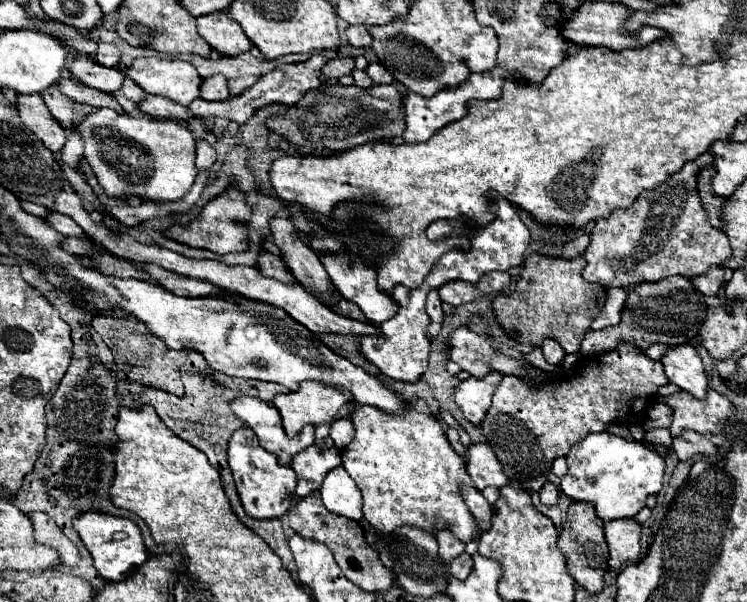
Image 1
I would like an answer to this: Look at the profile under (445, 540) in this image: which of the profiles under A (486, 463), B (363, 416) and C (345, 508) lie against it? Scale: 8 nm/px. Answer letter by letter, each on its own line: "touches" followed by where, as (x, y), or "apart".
A: apart
B: touches (453, 534)
C: apart

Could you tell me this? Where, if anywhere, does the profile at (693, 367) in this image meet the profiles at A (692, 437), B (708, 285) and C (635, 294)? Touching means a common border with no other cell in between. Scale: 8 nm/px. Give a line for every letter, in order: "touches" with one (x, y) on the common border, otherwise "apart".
A: apart
B: apart
C: touches (682, 344)

